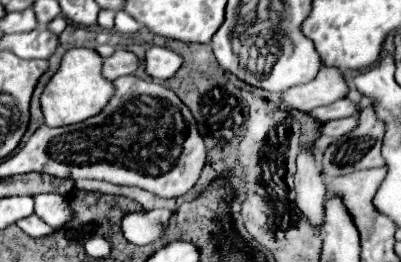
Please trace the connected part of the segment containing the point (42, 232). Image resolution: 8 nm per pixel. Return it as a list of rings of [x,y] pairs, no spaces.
[[[28,216],[28,218],[24,218],[24,220],[18,220],[16,222],[16,226],[18,228],[22,228],[28,236],[32,236],[32,238],[40,238],[40,236],[46,236],[46,234],[50,234],[50,232],[54,232],[56,228],[50,228],[48,224],[44,224],[40,218],[36,218],[36,216]]]

